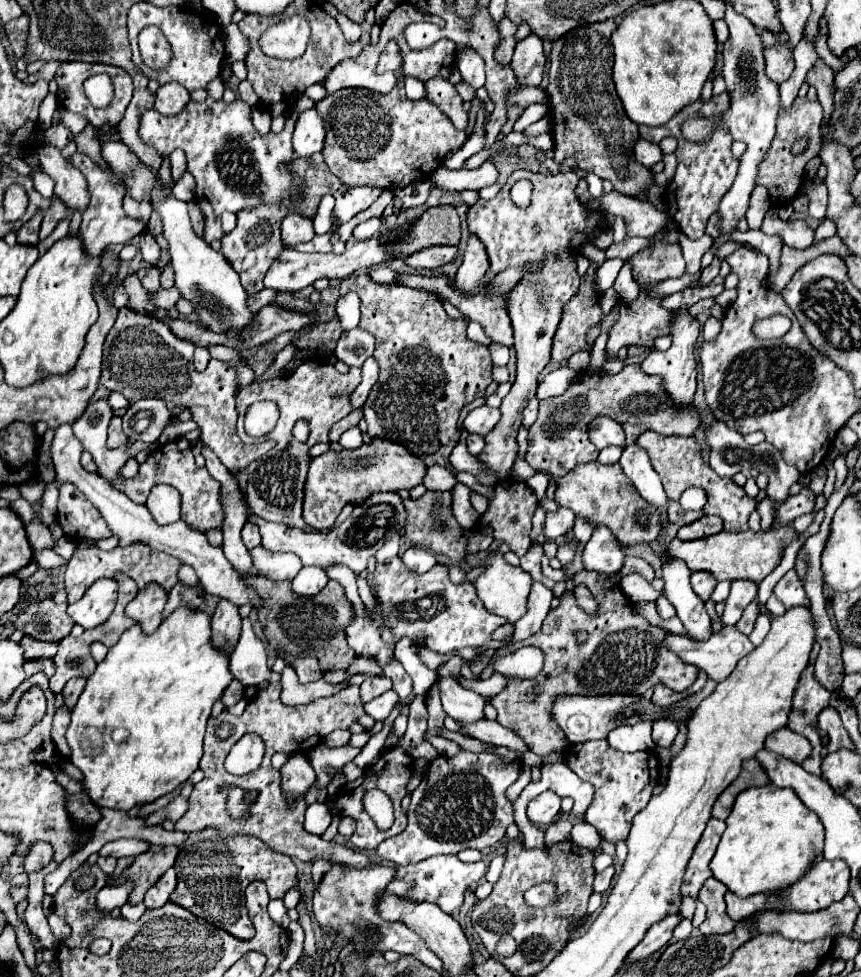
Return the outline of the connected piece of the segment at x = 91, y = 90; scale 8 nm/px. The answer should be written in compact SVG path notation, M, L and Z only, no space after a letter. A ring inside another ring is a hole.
M95 74L87 80L85 84L85 92L87 98L91 100L91 104L95 104L97 108L103 108L111 102L113 96L113 88L111 88L111 80L107 74Z

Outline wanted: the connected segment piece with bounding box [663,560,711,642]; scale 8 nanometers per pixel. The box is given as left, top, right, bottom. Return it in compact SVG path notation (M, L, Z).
M665 560L663 562L663 580L665 580L665 594L667 600L677 608L677 616L695 640L707 640L711 636L711 618L705 610L703 600L695 596L689 584L691 572L687 572L685 564L679 560Z

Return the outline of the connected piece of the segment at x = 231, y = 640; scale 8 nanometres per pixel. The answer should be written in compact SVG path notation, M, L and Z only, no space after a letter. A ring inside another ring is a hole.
M219 600L219 606L211 620L211 642L215 648L233 650L241 636L241 616L237 606L231 602Z

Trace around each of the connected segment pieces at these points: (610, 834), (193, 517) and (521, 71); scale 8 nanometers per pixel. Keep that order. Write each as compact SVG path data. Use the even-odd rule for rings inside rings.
M587 740L583 744L571 744L563 758L567 760L567 766L581 778L595 786L593 802L589 804L585 812L585 822L593 824L601 838L609 842L619 842L629 836L633 816L647 806L651 792L659 780L659 760L653 752L633 752L623 754L619 750L613 750L607 740Z
M177 438L175 442L169 442L165 446L159 446L155 452L147 456L147 460L139 466L139 472L131 480L117 478L111 482L113 488L129 496L135 504L145 504L151 486L155 484L171 484L181 494L181 518L185 524L193 530L207 532L213 528L223 526L223 502L221 502L221 484L209 476L207 468L199 468L193 460L191 444L183 438Z
M531 34L523 42L515 46L515 54L511 60L511 68L515 72L517 84L523 86L539 86L543 80L543 70L545 70L545 52L543 52L543 42Z

